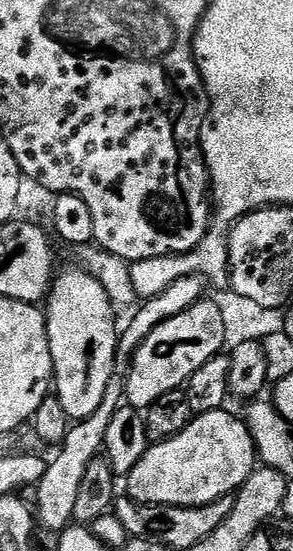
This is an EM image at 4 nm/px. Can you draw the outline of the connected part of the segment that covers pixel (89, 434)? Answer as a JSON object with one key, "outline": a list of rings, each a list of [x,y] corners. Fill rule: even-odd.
{"outline":[[[202,277],[182,278],[165,292],[157,296],[146,299],[142,303],[143,307],[132,316],[127,322],[127,327],[122,327],[119,335],[119,346],[115,349],[115,375],[109,380],[109,388],[105,388],[105,396],[101,400],[101,408],[95,409],[90,416],[78,419],[72,425],[70,432],[65,436],[65,440],[54,451],[55,459],[52,457],[47,464],[45,476],[39,481],[37,489],[34,491],[35,502],[34,509],[37,511],[37,522],[40,527],[54,532],[62,532],[72,525],[74,516],[74,504],[77,499],[77,492],[80,491],[81,480],[84,479],[85,470],[91,461],[100,455],[103,450],[103,441],[105,432],[109,432],[109,424],[113,416],[119,411],[120,406],[125,402],[125,379],[132,358],[135,357],[135,350],[165,320],[185,312],[193,304],[197,304],[204,297],[203,286],[205,282]],[[39,509],[39,510],[38,510]]]}

